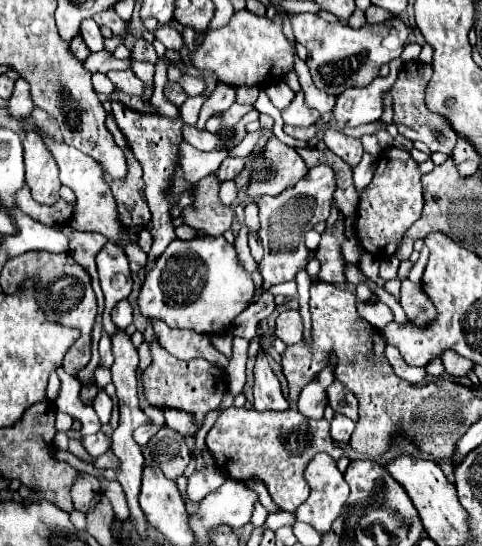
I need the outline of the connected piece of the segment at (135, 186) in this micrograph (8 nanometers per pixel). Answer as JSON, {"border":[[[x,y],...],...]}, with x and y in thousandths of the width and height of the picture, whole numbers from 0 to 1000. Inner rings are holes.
{"border":[[[234,211],[222,214],[222,236],[234,244],[243,266],[259,277],[259,288],[263,288],[263,324],[239,332],[239,328],[222,328],[222,321],[218,321],[218,332],[234,346],[234,357],[239,357],[243,375],[247,375],[251,405],[263,416],[301,416],[309,408],[309,375],[305,375],[305,368],[293,357],[293,350],[301,342],[297,339],[293,306],[284,306],[284,291],[280,291],[272,269],[263,266],[259,247],[247,240]]]}

